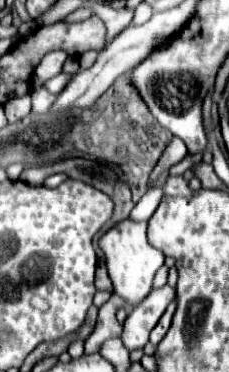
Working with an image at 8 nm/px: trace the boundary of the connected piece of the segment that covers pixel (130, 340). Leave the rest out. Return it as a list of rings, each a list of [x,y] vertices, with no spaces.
[[[163,285],[159,289],[153,289],[145,301],[141,301],[125,319],[123,323],[123,345],[129,351],[135,349],[143,349],[149,341],[149,333],[151,329],[157,325],[159,317],[163,315],[163,311],[167,309],[169,301],[175,299],[175,287],[171,285]]]

